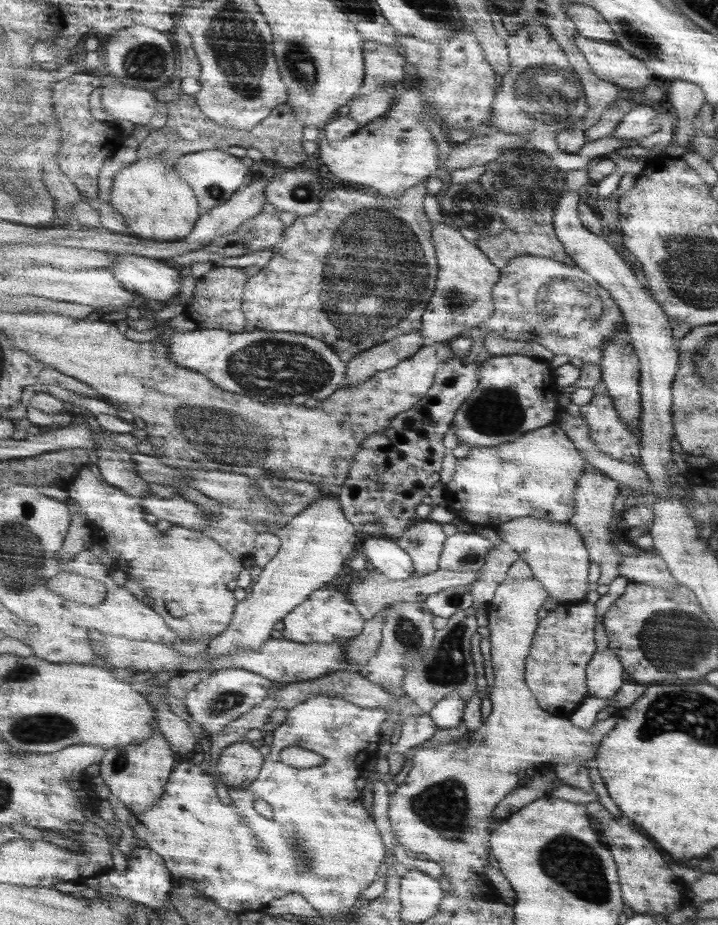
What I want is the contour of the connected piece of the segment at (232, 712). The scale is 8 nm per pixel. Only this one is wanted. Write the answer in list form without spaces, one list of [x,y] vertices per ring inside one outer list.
[[[229,668],[229,670],[217,670],[211,676],[201,678],[201,682],[183,696],[183,702],[187,706],[191,720],[201,724],[207,736],[217,736],[225,728],[229,728],[235,720],[243,718],[247,712],[263,704],[273,694],[273,688],[275,682],[257,672]]]

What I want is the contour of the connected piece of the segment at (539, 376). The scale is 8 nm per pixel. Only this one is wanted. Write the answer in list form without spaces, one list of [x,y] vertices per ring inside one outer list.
[[[493,356],[479,372],[479,388],[463,402],[457,412],[453,432],[459,446],[469,448],[497,448],[521,440],[529,432],[551,426],[561,414],[559,384],[555,368],[545,360],[529,356]]]

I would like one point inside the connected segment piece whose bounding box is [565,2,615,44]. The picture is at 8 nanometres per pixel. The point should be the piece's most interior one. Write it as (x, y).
(590, 23)

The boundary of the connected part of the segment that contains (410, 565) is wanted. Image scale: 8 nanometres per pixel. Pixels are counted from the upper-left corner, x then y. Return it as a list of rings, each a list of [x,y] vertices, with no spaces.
[[[373,538],[365,540],[361,544],[369,568],[383,572],[389,580],[411,580],[417,578],[417,568],[413,558],[397,544],[397,540],[385,540],[385,538]]]

